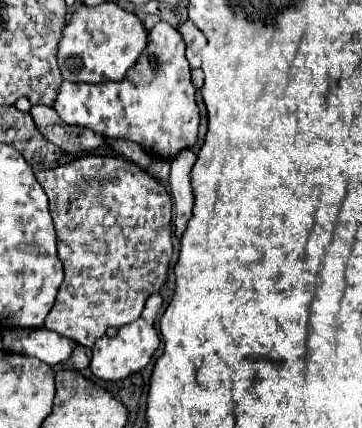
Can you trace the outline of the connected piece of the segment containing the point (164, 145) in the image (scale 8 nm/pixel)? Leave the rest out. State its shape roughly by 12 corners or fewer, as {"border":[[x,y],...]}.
{"border":[[157,22],[121,82],[63,82],[61,120],[173,158],[197,142],[185,42]]}

